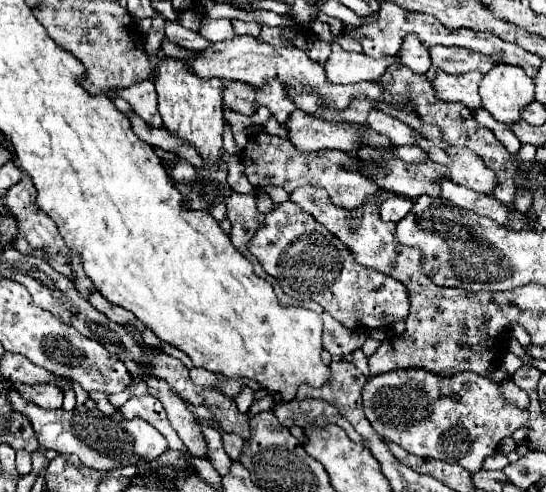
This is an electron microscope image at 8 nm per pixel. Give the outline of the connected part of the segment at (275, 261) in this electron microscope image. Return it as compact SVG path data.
M291 201L275 205L273 211L265 215L263 227L259 227L249 241L249 251L291 299L317 301L351 331L391 327L409 315L409 295L399 281L359 265L333 233Z

